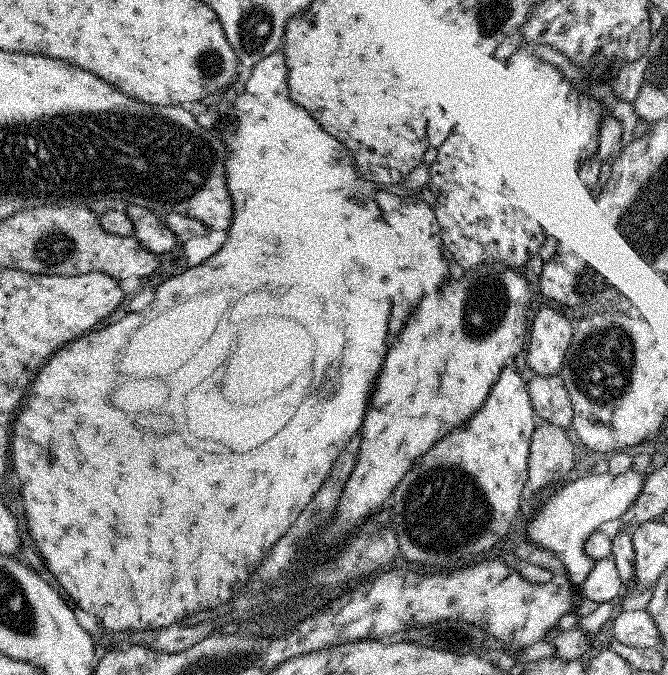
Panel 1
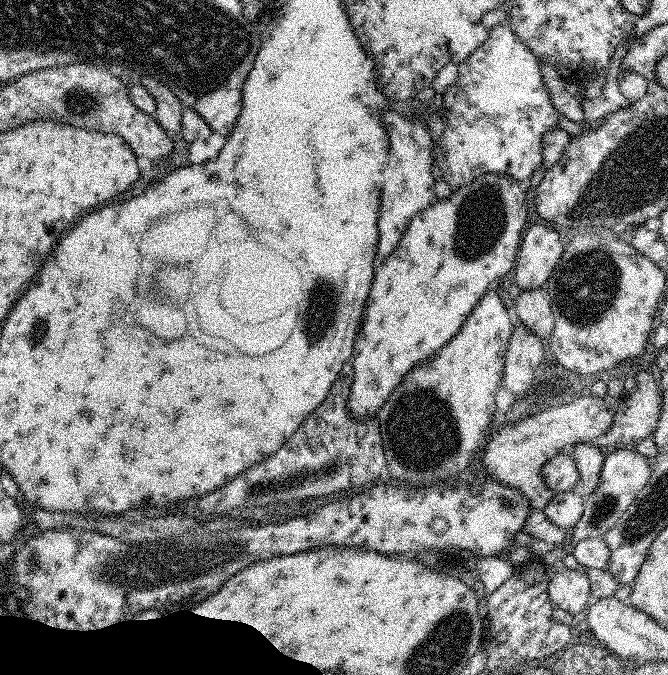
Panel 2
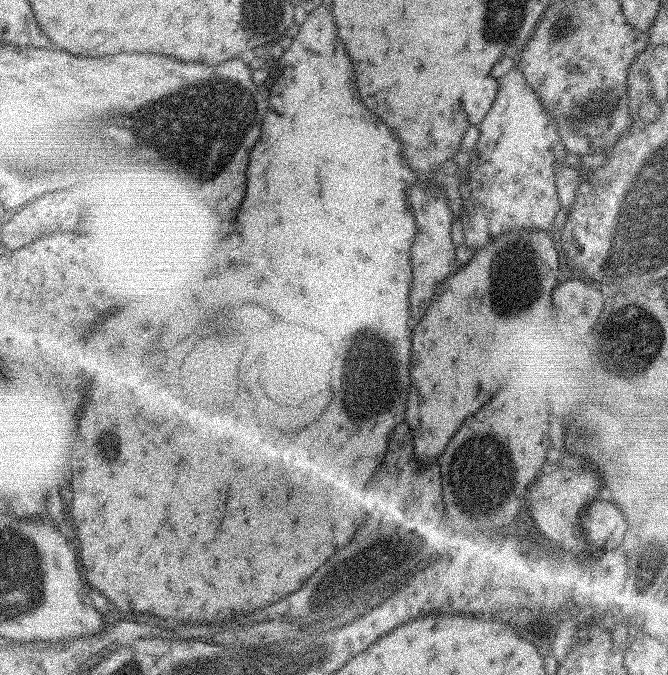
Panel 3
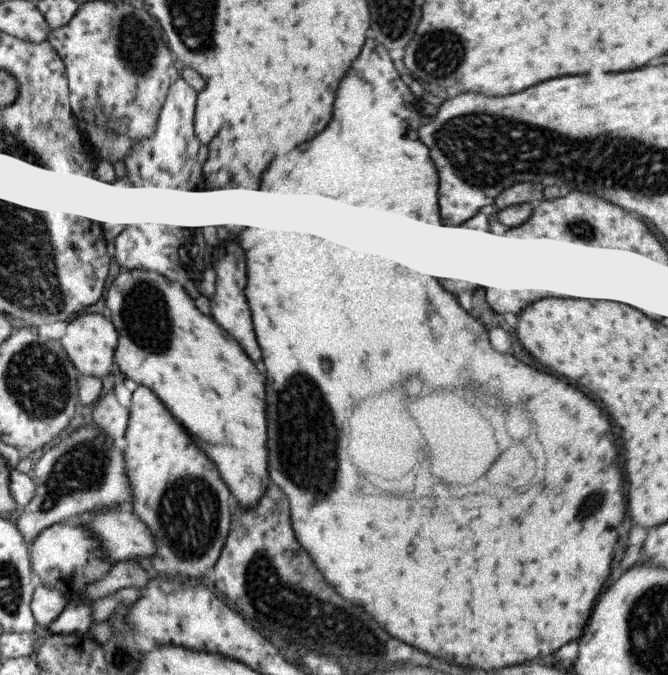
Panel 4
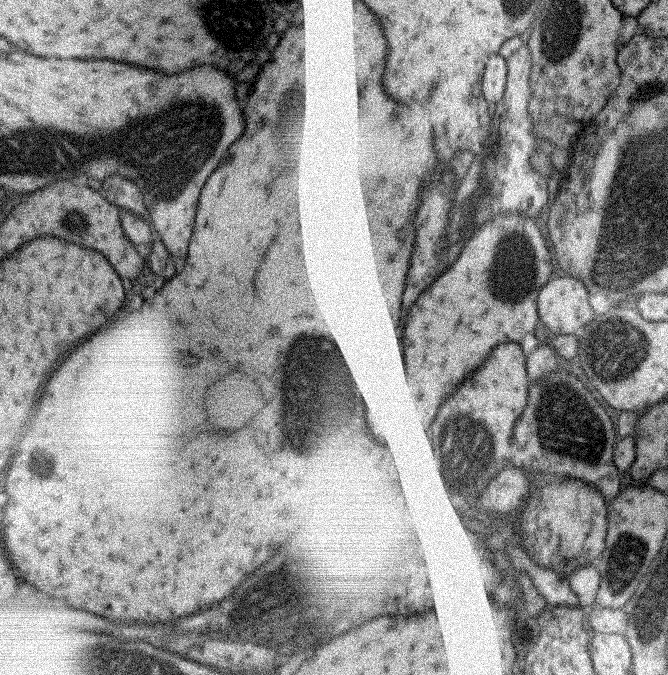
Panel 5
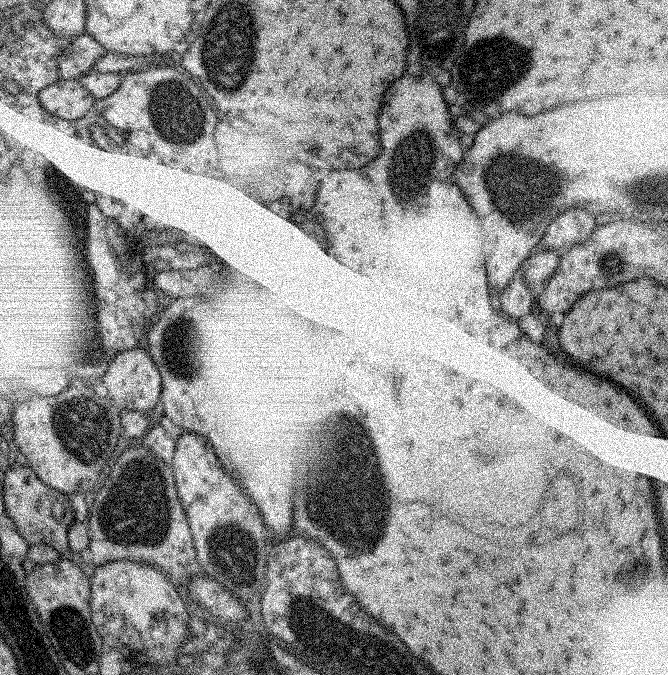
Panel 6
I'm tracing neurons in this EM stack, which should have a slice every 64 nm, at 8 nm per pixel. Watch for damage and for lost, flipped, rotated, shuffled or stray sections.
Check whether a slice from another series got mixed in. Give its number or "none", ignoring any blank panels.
none

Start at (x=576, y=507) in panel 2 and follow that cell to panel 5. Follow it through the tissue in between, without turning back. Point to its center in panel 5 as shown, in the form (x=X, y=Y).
(x=585, y=582)

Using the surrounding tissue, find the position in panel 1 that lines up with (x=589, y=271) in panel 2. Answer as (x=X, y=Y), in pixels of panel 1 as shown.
(x=605, y=354)

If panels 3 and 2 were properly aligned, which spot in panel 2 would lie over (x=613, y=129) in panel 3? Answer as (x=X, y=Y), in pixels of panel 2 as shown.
(x=596, y=98)

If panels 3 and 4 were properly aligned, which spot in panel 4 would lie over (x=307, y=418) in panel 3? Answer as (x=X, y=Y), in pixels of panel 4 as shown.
(x=369, y=488)

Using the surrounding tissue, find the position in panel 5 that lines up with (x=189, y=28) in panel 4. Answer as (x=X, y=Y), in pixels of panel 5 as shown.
(x=520, y=0)

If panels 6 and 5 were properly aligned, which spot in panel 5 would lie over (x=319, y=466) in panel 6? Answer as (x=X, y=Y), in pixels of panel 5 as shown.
(x=335, y=368)

